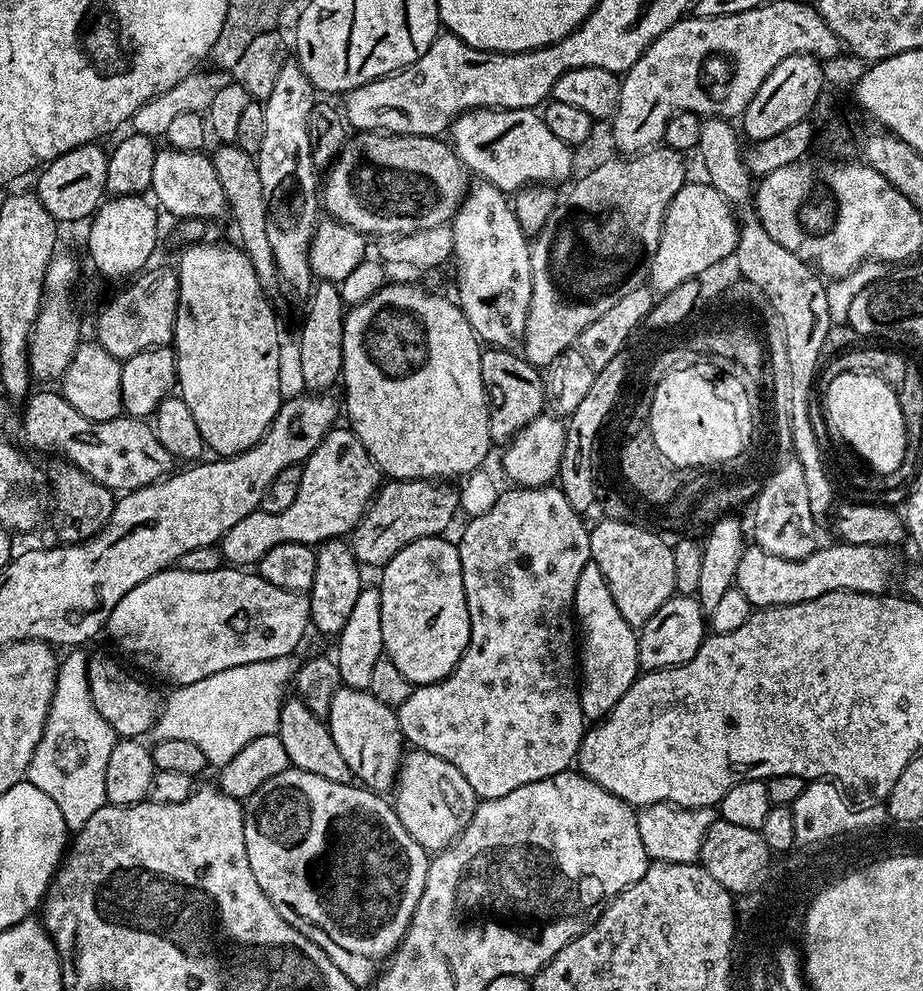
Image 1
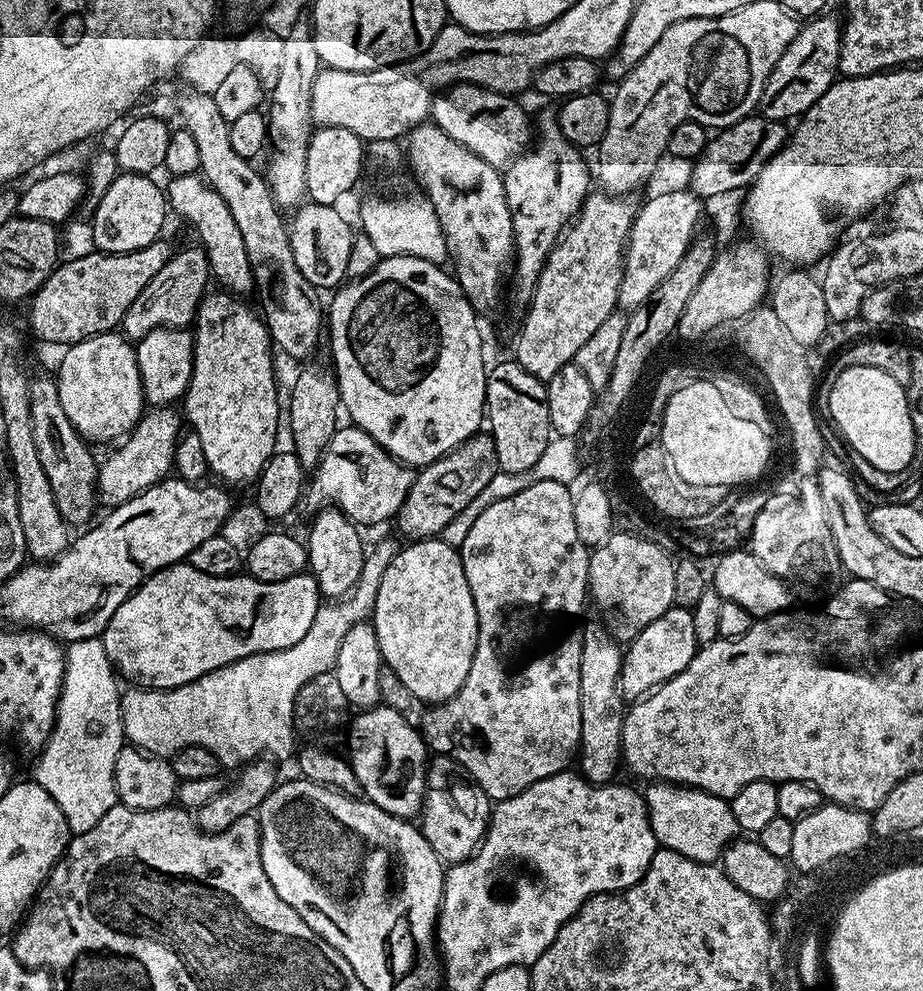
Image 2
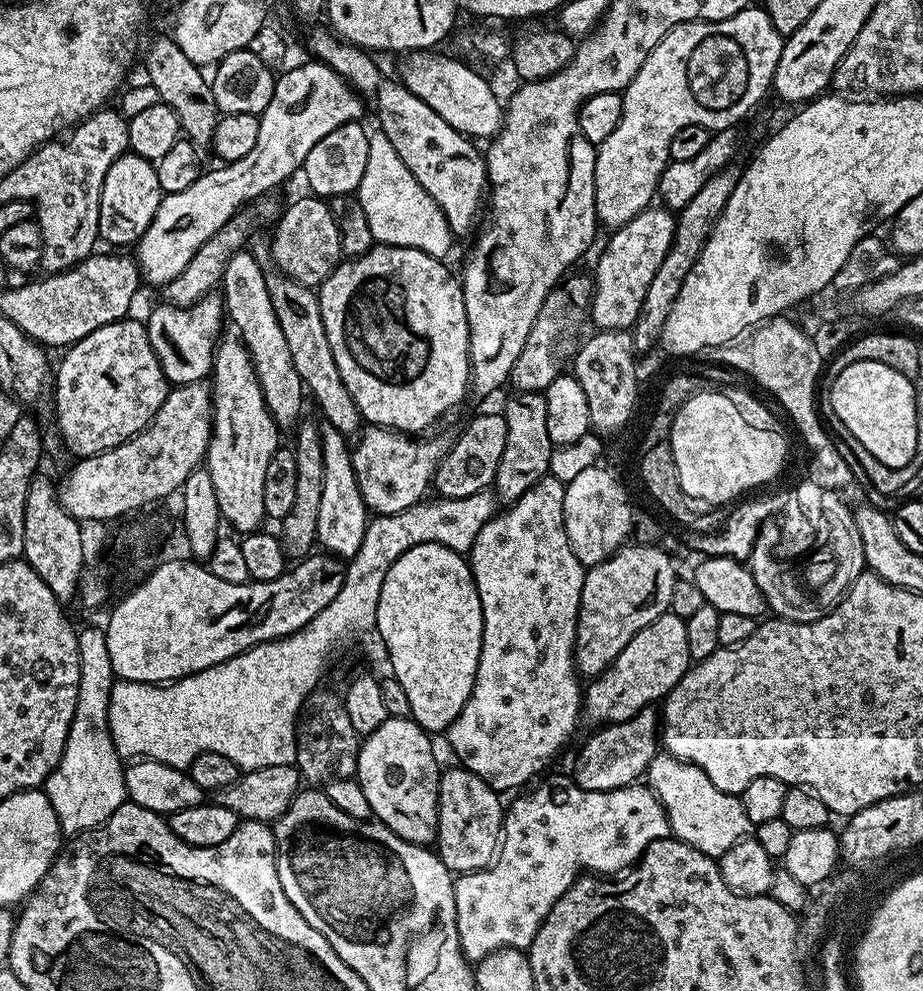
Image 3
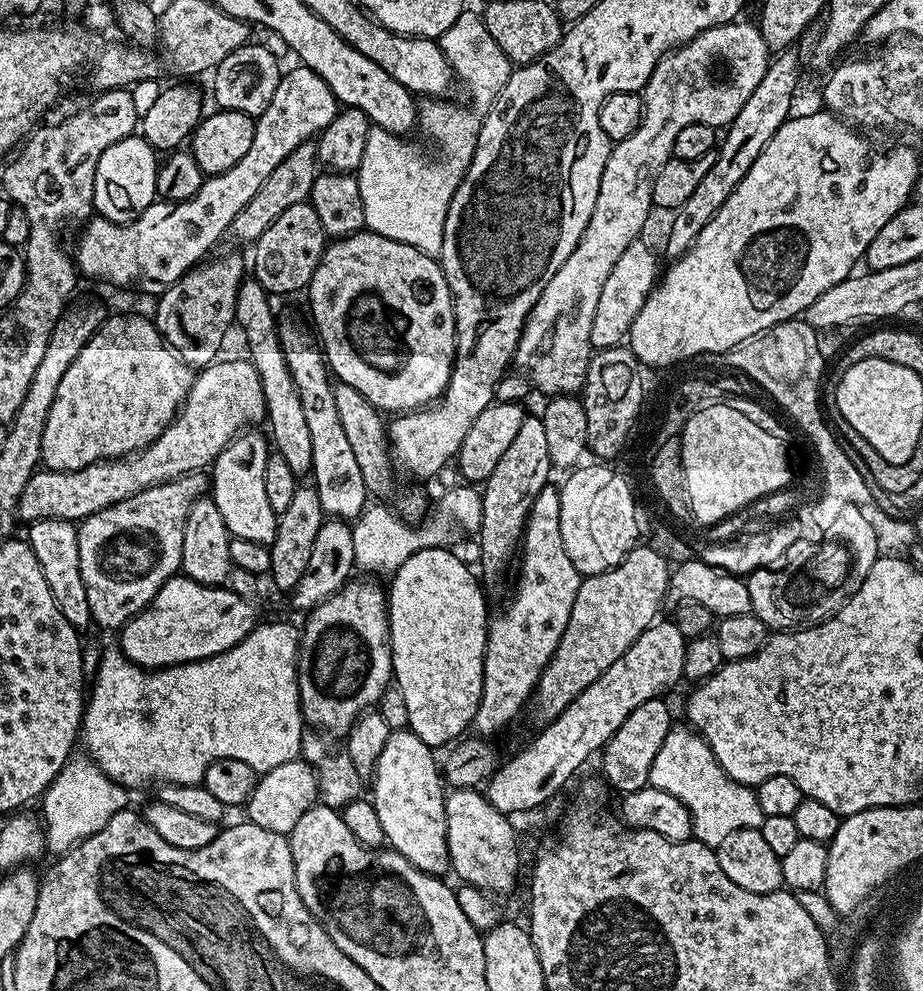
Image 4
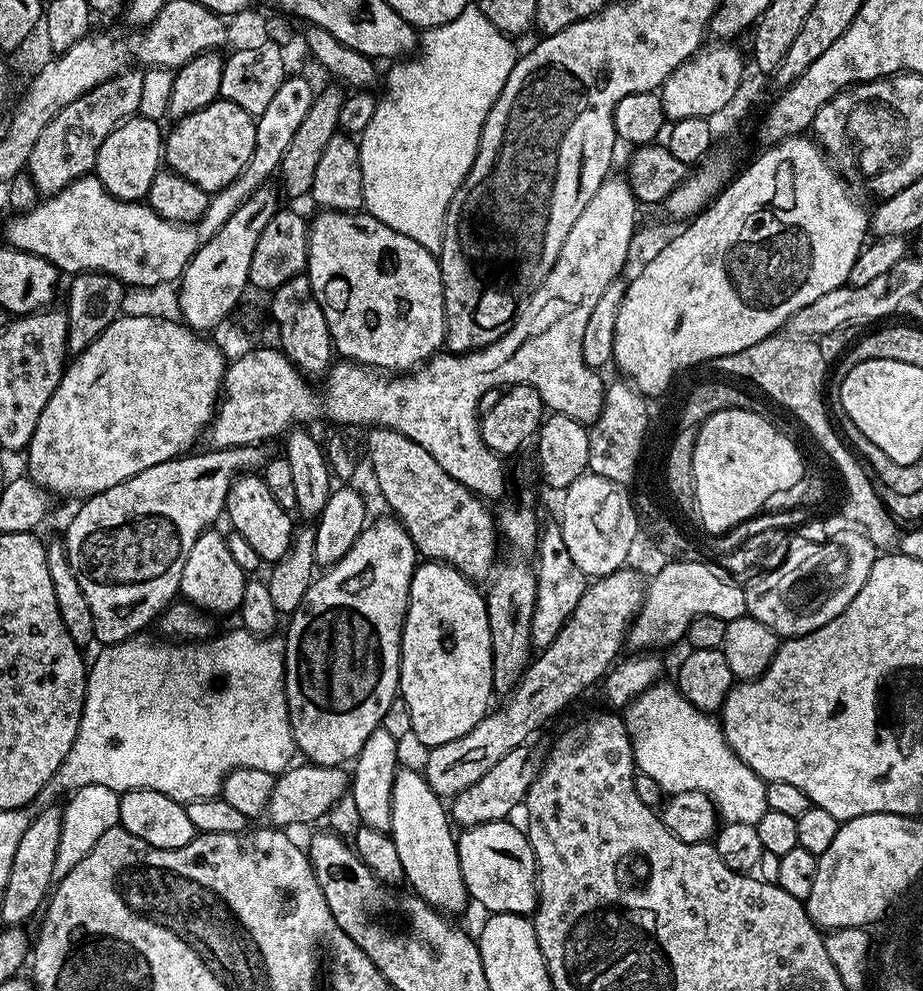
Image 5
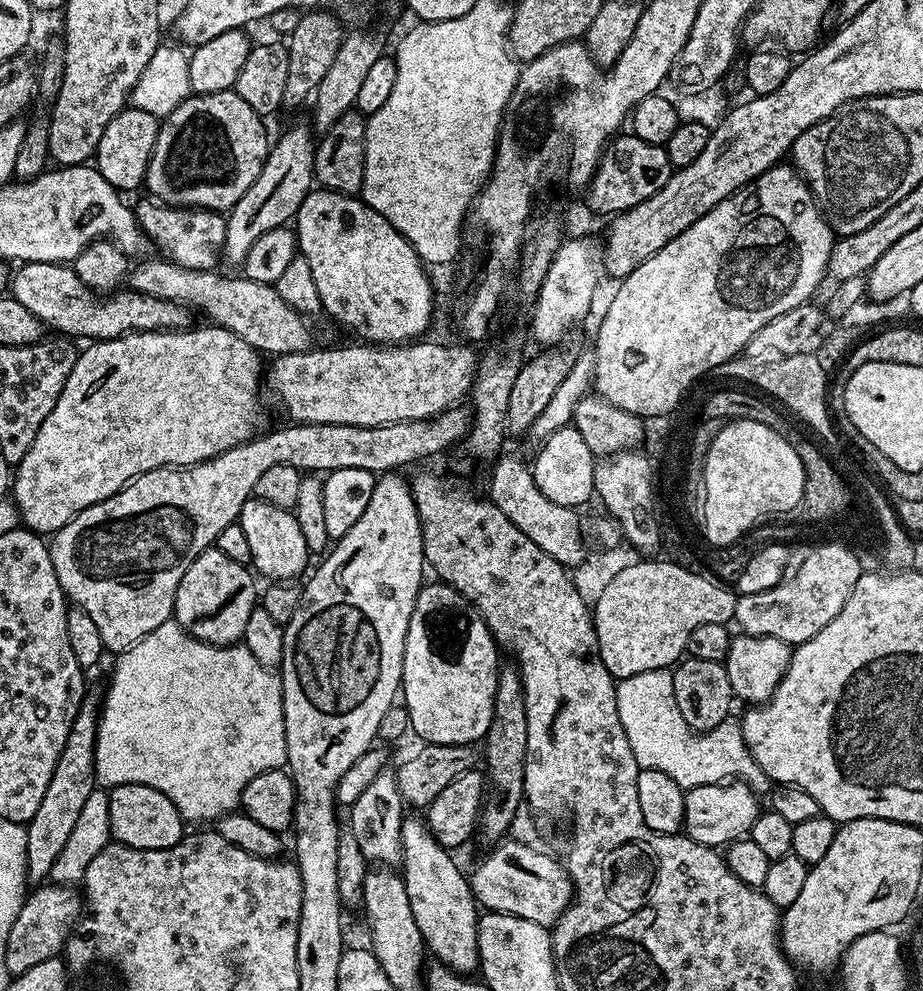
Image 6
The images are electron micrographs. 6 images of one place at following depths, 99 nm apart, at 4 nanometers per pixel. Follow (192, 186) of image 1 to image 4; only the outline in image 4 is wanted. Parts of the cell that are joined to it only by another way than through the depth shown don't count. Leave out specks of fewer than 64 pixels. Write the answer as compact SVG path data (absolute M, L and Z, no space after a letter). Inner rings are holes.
M245 278L240 283L236 299L235 323L244 331L244 340L248 343L247 359L251 360L258 378L262 382L264 410L266 413L267 435L275 455L280 456L294 470L297 478L304 478L312 471L314 453L310 429L302 410L302 398L298 398L298 386L290 378L290 366L286 366L286 354L282 354L278 316L272 313L270 294L255 278Z

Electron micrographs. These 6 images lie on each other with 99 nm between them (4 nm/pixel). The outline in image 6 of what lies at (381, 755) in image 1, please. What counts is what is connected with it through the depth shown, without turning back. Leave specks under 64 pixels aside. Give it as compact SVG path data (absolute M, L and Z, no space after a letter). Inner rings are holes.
M409 815L402 826L402 875L406 886L406 898L410 898L410 910L414 910L414 922L422 934L427 951L436 955L439 963L448 965L457 974L472 974L477 971L480 962L476 925L478 923L478 905L472 894L472 886L467 875L460 873L458 865L452 861L453 853L440 845L423 819Z

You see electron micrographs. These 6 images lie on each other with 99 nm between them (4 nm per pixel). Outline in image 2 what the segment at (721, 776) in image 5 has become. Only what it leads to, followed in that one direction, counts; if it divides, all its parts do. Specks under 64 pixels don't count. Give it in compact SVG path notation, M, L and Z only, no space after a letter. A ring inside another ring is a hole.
M652 782L647 787L642 795L659 847L694 858L694 862L716 864L727 845L737 838L740 827L734 822L734 810L725 797L704 792L701 788L686 788L683 784Z

